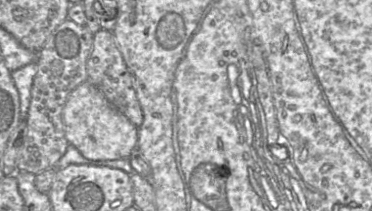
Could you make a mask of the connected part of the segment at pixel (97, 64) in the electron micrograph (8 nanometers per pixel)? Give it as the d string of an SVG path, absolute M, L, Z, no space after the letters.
M102 28L93 34L93 47L86 69L88 75L87 82L93 84L112 106L139 128L143 123L144 116L137 97L135 80L123 59L112 32Z

